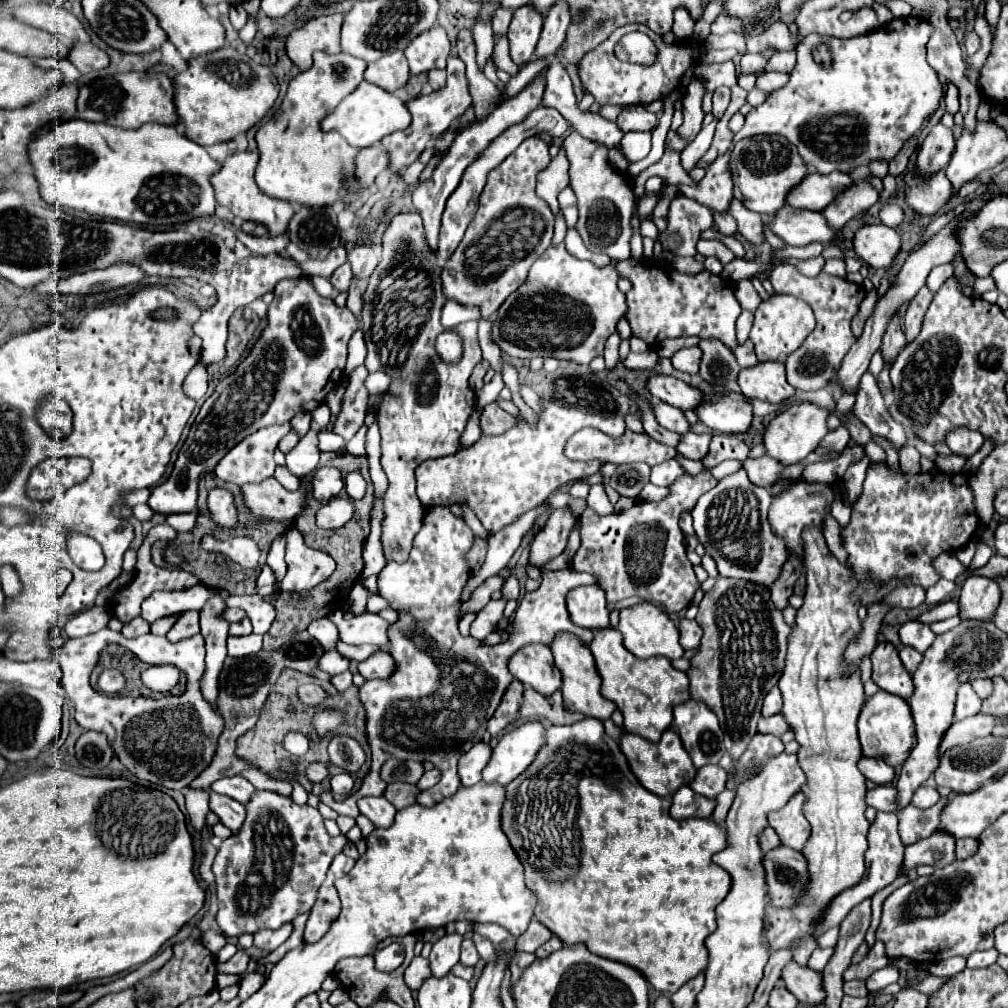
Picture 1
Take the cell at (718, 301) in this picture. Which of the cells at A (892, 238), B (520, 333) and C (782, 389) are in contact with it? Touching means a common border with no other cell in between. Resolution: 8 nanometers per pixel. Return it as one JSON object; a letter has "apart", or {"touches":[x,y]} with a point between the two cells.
{"A":"apart","B":{"touches":[626,304]},"C":{"touches":[750,366]}}

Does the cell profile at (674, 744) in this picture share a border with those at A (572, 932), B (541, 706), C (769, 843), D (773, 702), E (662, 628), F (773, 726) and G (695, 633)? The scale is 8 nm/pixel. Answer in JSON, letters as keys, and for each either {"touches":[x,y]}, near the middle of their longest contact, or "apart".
{"A":{"touches":[635,775]},"B":"apart","C":"apart","D":"apart","E":"apart","F":"apart","G":"apart"}

